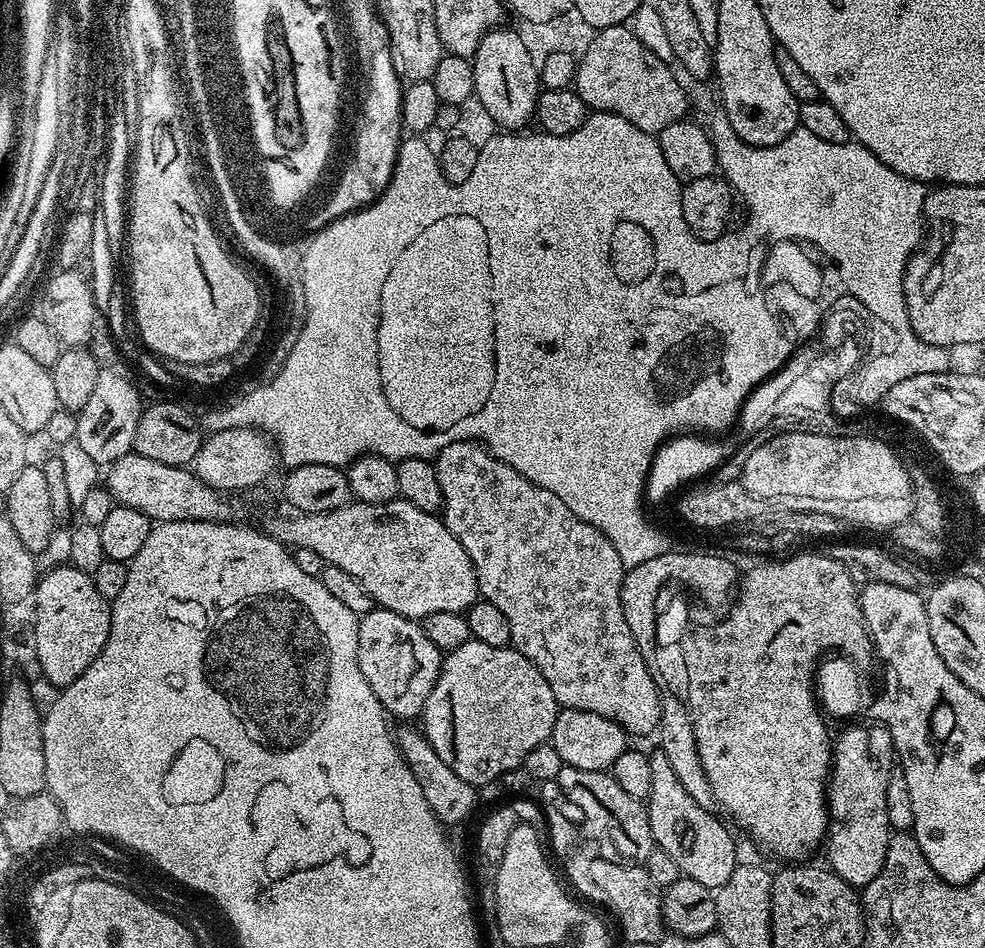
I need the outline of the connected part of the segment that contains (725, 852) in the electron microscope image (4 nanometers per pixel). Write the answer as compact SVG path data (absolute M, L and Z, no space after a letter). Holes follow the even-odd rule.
M659 750L651 753L650 798L646 802L650 830L655 847L666 850L674 862L678 862L681 877L702 882L710 889L721 888L734 874L738 857L736 844L728 833L729 825L719 820L715 811L698 806L690 793L678 782L666 754ZM728 827L728 828L727 828Z

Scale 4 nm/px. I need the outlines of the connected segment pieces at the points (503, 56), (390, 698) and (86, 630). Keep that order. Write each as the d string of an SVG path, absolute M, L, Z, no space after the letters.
M497 26L487 32L478 46L476 55L471 57L474 70L474 96L484 107L484 112L504 130L520 130L527 120L536 114L536 100L540 97L542 85L537 61L532 61L528 44L516 32L505 26Z
M373 607L365 616L359 617L359 621L358 662L366 682L370 682L370 690L374 690L389 717L419 717L440 673L441 652L434 642L430 642L430 638L426 638L423 627L417 621L408 620L385 608Z
M71 566L45 571L39 577L34 597L37 606L34 660L40 663L41 674L56 690L63 690L82 675L106 646L112 610L109 601L98 594L91 575Z

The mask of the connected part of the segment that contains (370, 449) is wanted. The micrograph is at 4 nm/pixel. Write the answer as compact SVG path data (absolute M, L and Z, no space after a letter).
M691 79L687 83L686 91L691 107L702 116L701 121L705 123L709 131L712 145L715 148L719 171L731 184L733 191L745 198L746 204L748 204L749 218L742 230L738 230L737 233L732 235L719 236L717 240L699 240L690 230L690 226L686 226L686 218L682 218L682 194L680 193L682 182L674 174L674 170L670 170L666 158L662 158L659 139L651 132L638 130L638 126L634 126L626 118L615 116L609 112L592 112L586 118L586 122L582 122L582 126L578 130L574 130L574 134L569 136L555 136L549 132L539 130L533 131L533 136L520 136L524 134L492 136L485 144L481 143L479 145L480 153L478 154L478 162L474 166L474 174L470 174L470 178L466 178L466 182L461 184L451 184L440 173L440 161L437 153L434 148L431 148L424 141L424 138L416 134L409 135L407 138L401 139L400 149L396 155L396 165L385 192L368 207L361 208L358 212L349 212L348 215L341 216L334 223L325 226L321 232L315 233L311 237L312 241L309 242L308 249L306 247L303 249L301 282L303 284L303 305L306 308L306 331L304 331L304 336L298 337L296 352L290 353L288 368L284 368L284 372L279 372L267 382L260 382L252 386L257 386L257 388L250 389L233 408L224 408L221 412L214 413L212 420L216 423L215 427L217 429L258 428L265 434L276 432L274 443L278 449L278 460L288 470L303 464L325 464L335 468L344 468L358 459L359 456L366 455L381 456L393 462L409 460L410 458L432 460L443 448L450 446L450 442L474 440L487 448L492 455L498 457L502 462L506 462L514 470L518 470L518 474L522 474L530 482L542 486L542 490L550 490L550 494L558 494L558 498L562 498L562 502L566 502L566 506L570 506L570 510L574 510L574 514L578 514L578 518L582 518L582 522L590 522L590 526L602 530L602 534L606 534L606 538L610 538L610 542L618 550L618 558L622 558L625 569L638 566L642 562L650 562L650 558L658 558L658 554L669 551L670 544L668 544L667 538L654 525L648 524L647 518L644 517L644 508L640 505L640 502L642 503L645 499L645 480L648 477L648 471L651 469L652 457L659 450L660 445L671 437L677 437L681 434L696 434L701 430L708 434L724 434L729 431L727 430L728 427L732 428L737 423L740 408L749 394L768 377L775 375L787 363L793 352L796 351L796 340L800 340L800 336L804 336L804 332L808 332L808 328L812 328L812 324L821 324L816 321L816 300L812 300L812 280L820 280L820 272L824 272L824 256L832 256L837 263L841 264L841 269L848 279L848 288L853 288L856 293L860 293L860 299L867 301L871 308L906 308L906 302L904 301L904 271L913 252L921 247L922 237L926 232L926 221L924 219L926 188L921 181L907 180L902 174L890 170L890 166L886 166L877 156L870 154L870 150L866 150L861 144L855 142L847 144L822 142L822 138L810 134L810 130L799 126L783 142L772 147L756 147L753 144L743 142L742 138L735 133L734 126L730 123L729 115L726 114L719 93L708 85L710 84L705 81Z

